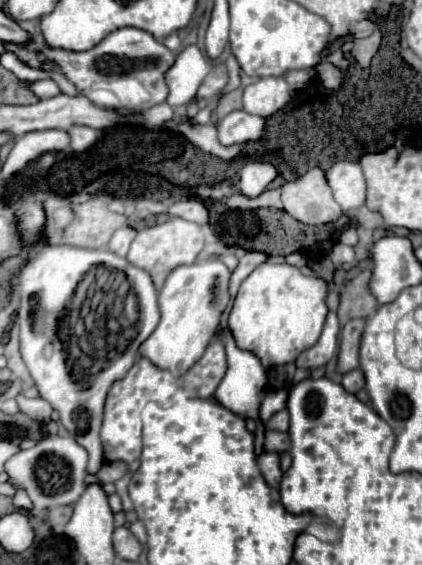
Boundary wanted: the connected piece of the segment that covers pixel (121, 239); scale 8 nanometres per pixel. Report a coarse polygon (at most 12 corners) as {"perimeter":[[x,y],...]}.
{"perimeter":[[131,226],[119,228],[109,242],[109,250],[125,256],[137,236]]}

